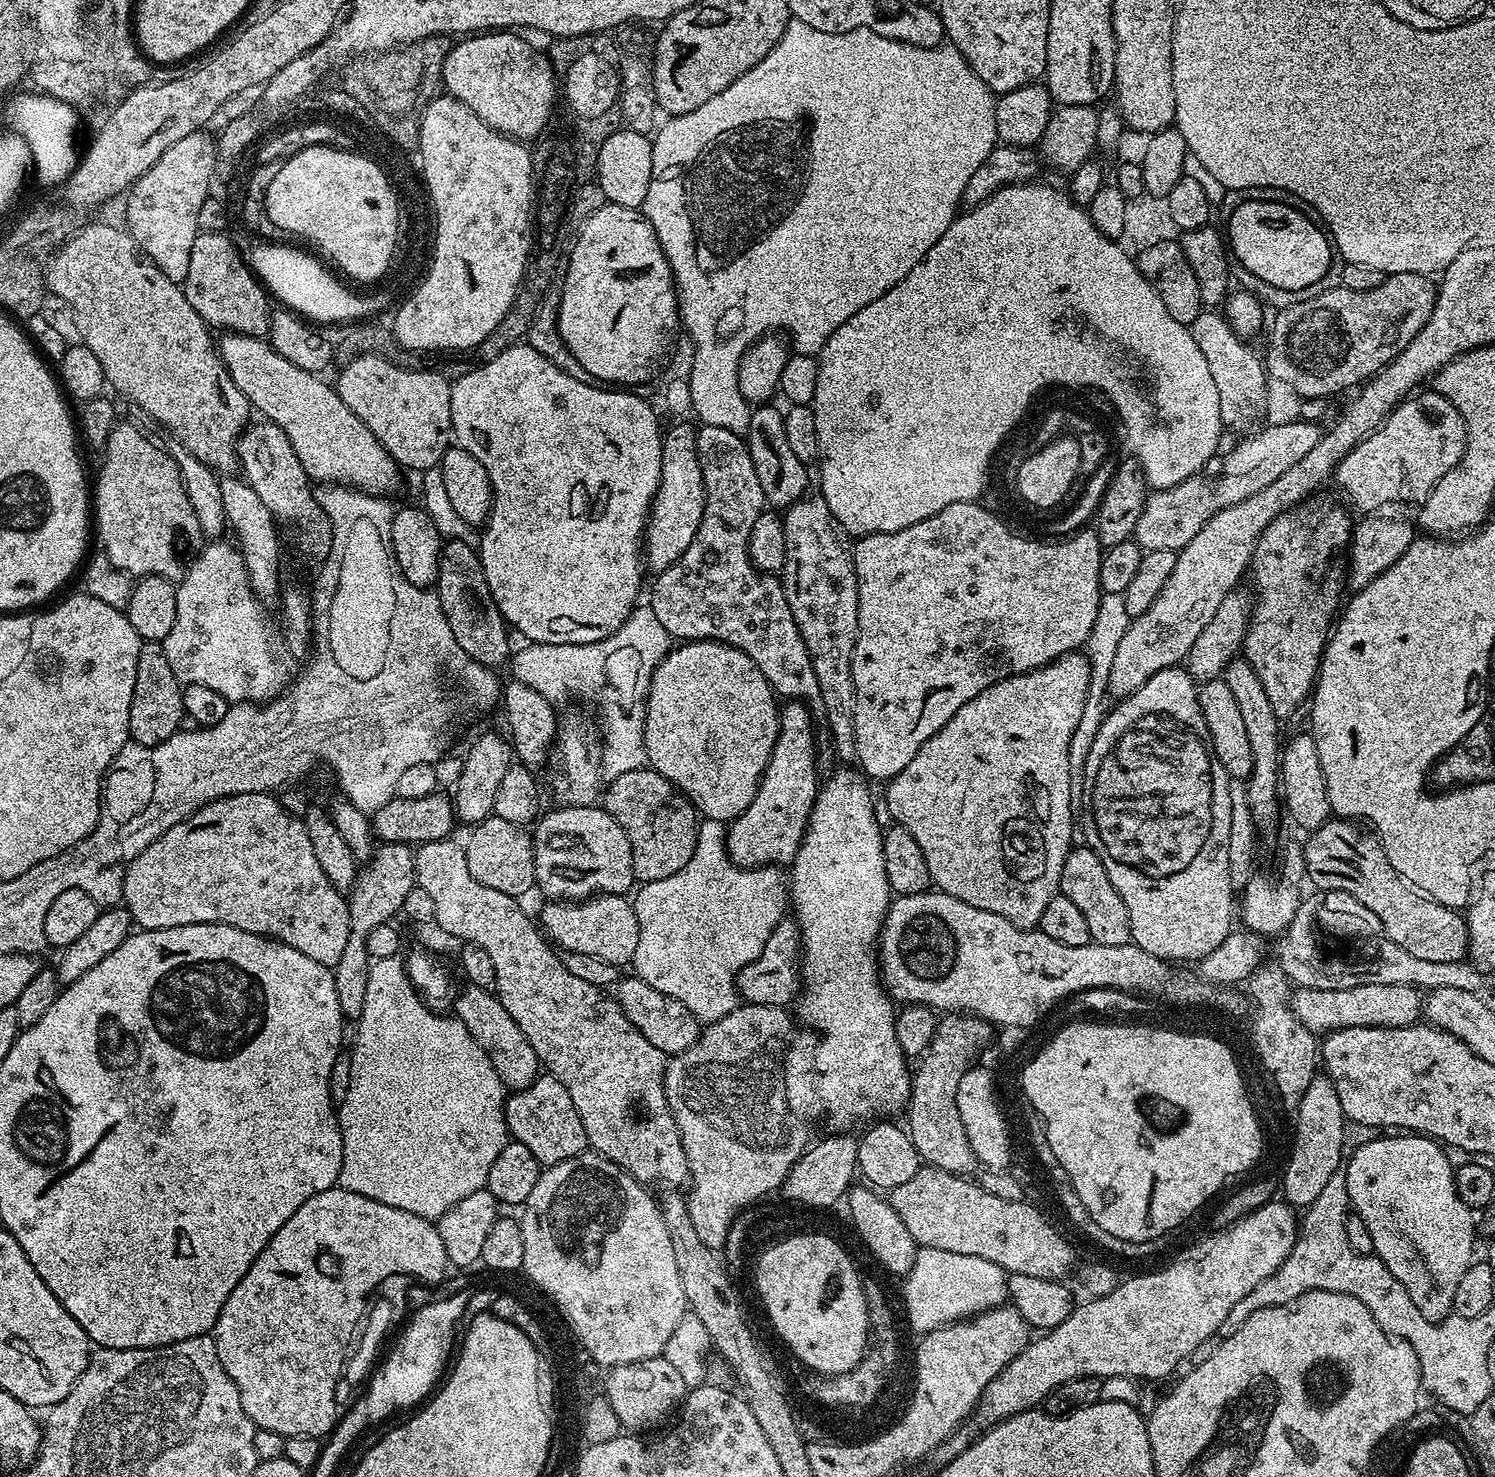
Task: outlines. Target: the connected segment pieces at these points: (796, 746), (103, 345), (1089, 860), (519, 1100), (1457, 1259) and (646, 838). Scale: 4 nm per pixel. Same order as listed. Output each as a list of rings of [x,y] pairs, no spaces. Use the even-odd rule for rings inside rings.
[[[788,702],[780,708],[778,738],[756,791],[754,802],[726,832],[728,859],[741,868],[791,865],[812,813],[818,791],[818,747],[812,712],[807,703]]]
[[[92,224],[89,228],[81,227],[71,238],[64,240],[63,243],[55,249],[52,265],[46,268],[46,288],[49,293],[52,292],[58,299],[66,302],[71,314],[72,322],[75,330],[78,332],[79,341],[86,345],[91,352],[98,358],[104,374],[105,383],[111,386],[124,397],[128,398],[132,403],[136,404],[140,409],[144,410],[148,415],[153,416],[162,427],[168,432],[173,432],[180,439],[180,444],[184,447],[183,451],[190,456],[196,456],[205,466],[216,474],[232,474],[237,471],[238,457],[236,454],[236,441],[240,439],[240,435],[250,423],[248,414],[252,412],[249,400],[241,390],[238,389],[232,376],[225,367],[223,360],[219,357],[219,353],[215,347],[210,344],[211,333],[207,325],[197,314],[197,312],[189,306],[184,298],[183,291],[179,287],[176,288],[173,277],[165,274],[155,264],[140,261],[141,253],[138,251],[137,245],[134,243],[131,235],[127,231],[119,232],[112,224]]]
[[[1076,846],[1069,851],[1066,862],[1062,866],[1059,895],[1070,898],[1070,902],[1074,902],[1074,906],[1082,910],[1093,944],[1122,946],[1132,943],[1130,910],[1126,910],[1126,902],[1122,902],[1122,894],[1114,890],[1114,882],[1110,882],[1110,874],[1106,874],[1106,866],[1102,866],[1098,854],[1092,851],[1091,847]]]
[[[541,1074],[530,1087],[513,1091],[504,1102],[504,1121],[508,1124],[511,1139],[526,1146],[526,1150],[534,1154],[541,1166],[566,1162],[566,1158],[574,1158],[588,1148],[586,1129],[582,1124],[582,1118],[578,1116],[578,1110],[574,1108],[574,1098],[570,1098],[570,1090],[562,1086],[560,1079],[551,1074]]]
[[[1380,1134],[1368,1140],[1367,1143],[1359,1145],[1355,1151],[1356,1153],[1353,1154],[1349,1162],[1348,1159],[1346,1162],[1345,1176],[1348,1187],[1348,1202],[1351,1209],[1366,1224],[1366,1229],[1369,1230],[1370,1236],[1373,1238],[1374,1254],[1384,1263],[1386,1270],[1390,1270],[1390,1274],[1394,1274],[1394,1278],[1398,1278],[1398,1282],[1402,1282],[1402,1286],[1410,1294],[1414,1306],[1418,1306],[1418,1310],[1422,1310],[1422,1318],[1426,1318],[1431,1324],[1439,1324],[1447,1320],[1453,1314],[1454,1294],[1458,1291],[1458,1282],[1462,1279],[1462,1274],[1466,1274],[1468,1267],[1474,1263],[1472,1247],[1476,1244],[1476,1228],[1478,1232],[1477,1221],[1476,1224],[1472,1221],[1473,1209],[1469,1208],[1466,1202],[1462,1202],[1456,1189],[1454,1164],[1448,1161],[1448,1156],[1444,1153],[1447,1151],[1431,1136],[1423,1134]]]
[[[651,766],[618,774],[609,784],[602,792],[602,807],[622,826],[630,842],[633,877],[640,884],[649,884],[678,874],[696,849],[698,813],[692,801]]]

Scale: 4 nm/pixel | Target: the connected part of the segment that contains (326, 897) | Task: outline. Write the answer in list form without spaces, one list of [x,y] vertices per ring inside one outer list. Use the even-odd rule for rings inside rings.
[[[243,792],[233,796],[223,796],[217,800],[211,800],[209,804],[203,804],[196,812],[191,812],[184,820],[179,820],[170,830],[166,830],[146,850],[142,850],[124,869],[124,894],[123,907],[127,908],[141,929],[149,928],[173,928],[174,926],[190,926],[191,924],[228,924],[243,932],[249,932],[255,936],[267,936],[269,940],[278,940],[281,944],[290,946],[294,950],[302,950],[314,962],[335,965],[336,959],[346,950],[346,942],[350,938],[350,914],[345,893],[334,890],[330,878],[322,872],[322,866],[318,866],[318,857],[314,854],[314,846],[310,846],[310,834],[306,834],[306,826],[303,819],[292,811],[289,811],[283,803],[276,801],[275,795],[268,792]]]

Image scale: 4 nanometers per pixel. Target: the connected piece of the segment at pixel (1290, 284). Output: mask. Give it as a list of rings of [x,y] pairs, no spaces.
[[[1244,200],[1228,220],[1226,240],[1235,263],[1237,260],[1250,275],[1272,288],[1300,292],[1318,283],[1327,274],[1332,256],[1334,260],[1329,237],[1316,224],[1311,224],[1288,204],[1279,204],[1276,200]]]

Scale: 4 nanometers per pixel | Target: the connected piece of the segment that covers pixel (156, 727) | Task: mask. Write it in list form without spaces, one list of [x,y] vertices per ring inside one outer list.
[[[141,643],[138,650],[134,694],[130,702],[129,737],[142,746],[154,747],[166,742],[175,732],[181,731],[183,724],[180,723],[185,723],[186,720],[183,693],[180,681],[170,670],[170,661],[166,659],[163,643]]]

